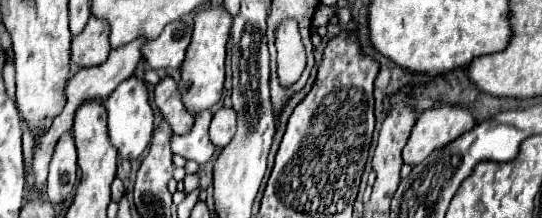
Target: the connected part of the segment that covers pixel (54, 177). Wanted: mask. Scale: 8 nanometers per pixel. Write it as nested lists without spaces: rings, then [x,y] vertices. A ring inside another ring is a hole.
[[[63,134],[55,146],[55,152],[49,162],[47,178],[47,196],[49,202],[63,202],[73,190],[77,180],[77,150],[71,134]]]

